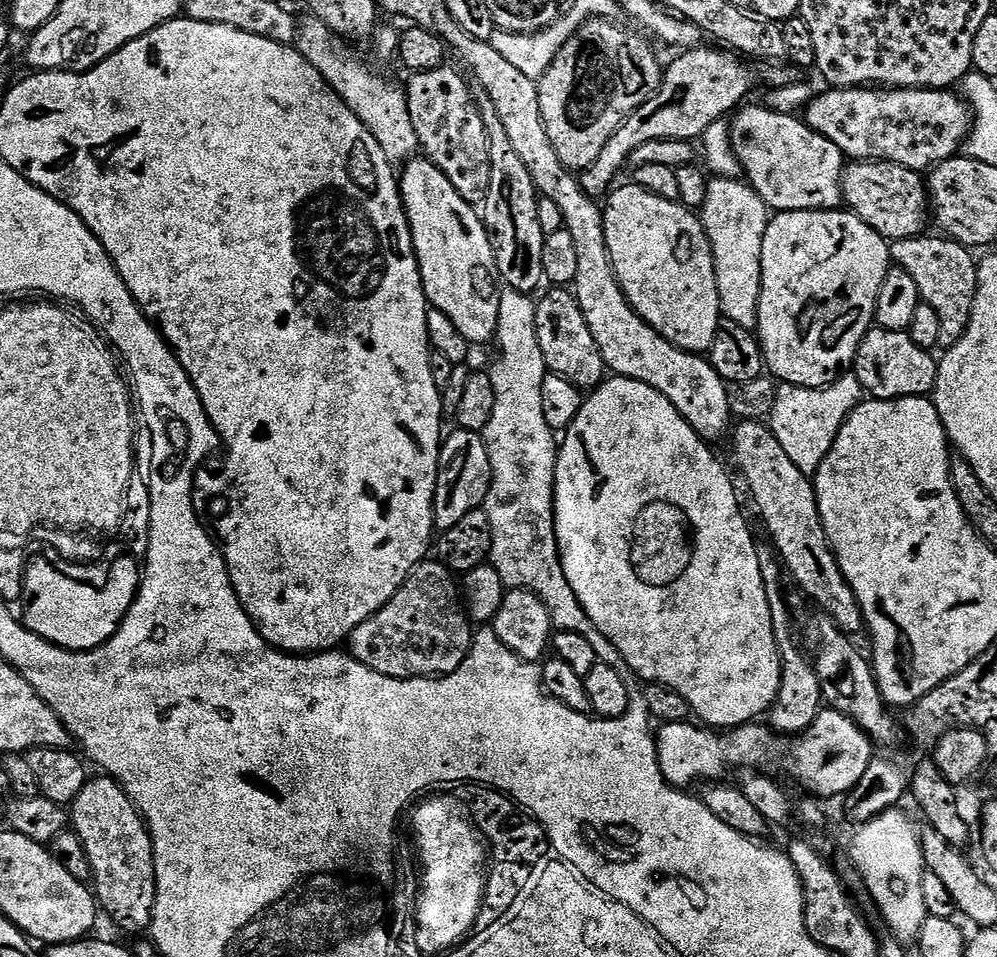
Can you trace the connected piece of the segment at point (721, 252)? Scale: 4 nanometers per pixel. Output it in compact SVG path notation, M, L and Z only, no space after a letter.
M709 179L702 219L712 247L723 319L752 330L762 286L762 238L768 229L770 209L751 184L740 180Z

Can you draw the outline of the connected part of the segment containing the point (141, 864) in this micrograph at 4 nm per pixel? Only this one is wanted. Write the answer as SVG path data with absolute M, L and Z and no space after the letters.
M105 780L98 786L98 798L88 796L77 799L70 808L70 822L90 858L94 890L101 909L108 912L115 922L124 928L149 927L154 902L157 898L156 871L154 870L153 842L143 816L136 804L126 794L124 787L113 780Z

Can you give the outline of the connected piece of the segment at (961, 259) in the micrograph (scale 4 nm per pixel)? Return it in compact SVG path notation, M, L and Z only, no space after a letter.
M921 234L914 238L893 240L890 244L892 264L906 270L920 291L920 298L934 308L940 323L940 333L935 343L941 349L953 348L968 329L970 314L974 310L976 297L977 257L972 257L965 245L943 235L928 236Z

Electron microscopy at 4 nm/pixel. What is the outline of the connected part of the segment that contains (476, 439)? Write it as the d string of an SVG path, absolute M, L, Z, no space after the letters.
M455 431L449 436L447 433L440 446L438 482L434 494L434 518L437 533L450 530L450 526L454 526L454 522L458 522L465 514L470 514L470 510L481 507L492 481L490 454L486 454L483 435L478 432Z

